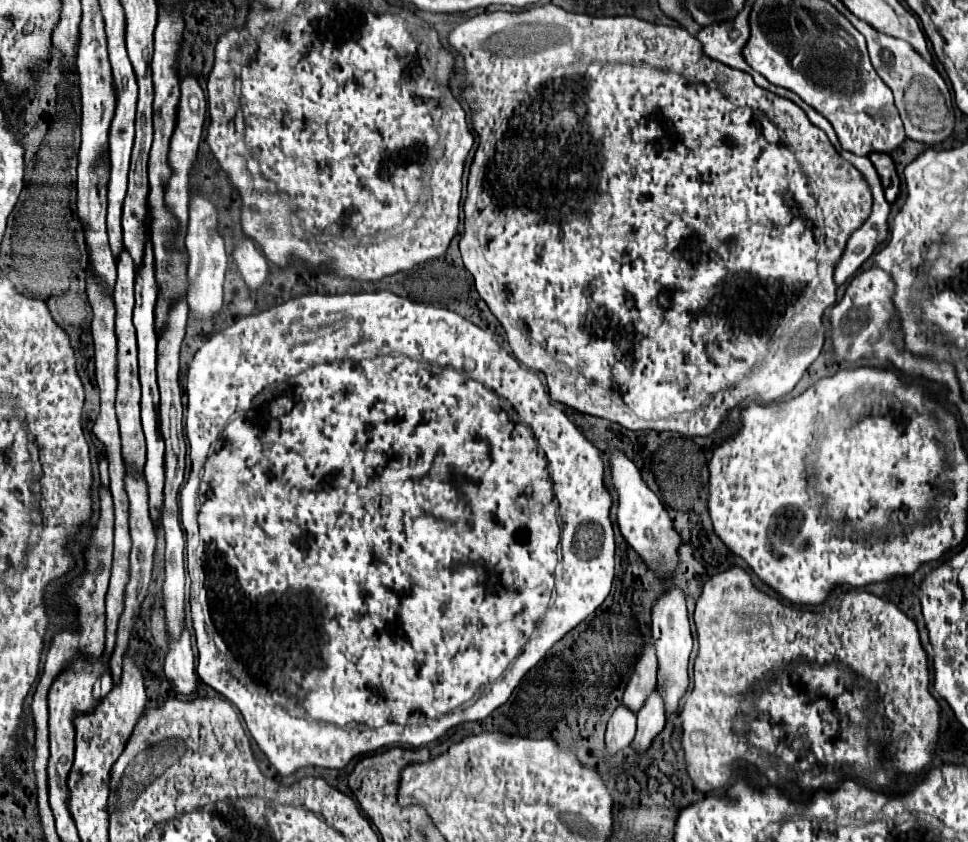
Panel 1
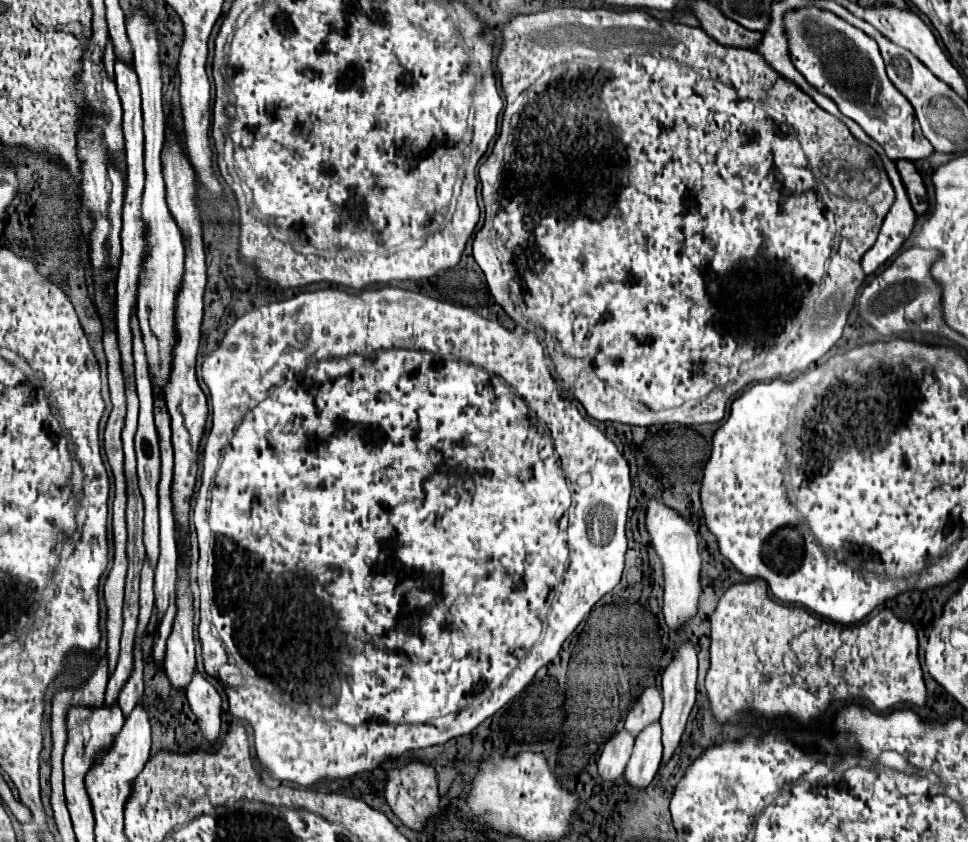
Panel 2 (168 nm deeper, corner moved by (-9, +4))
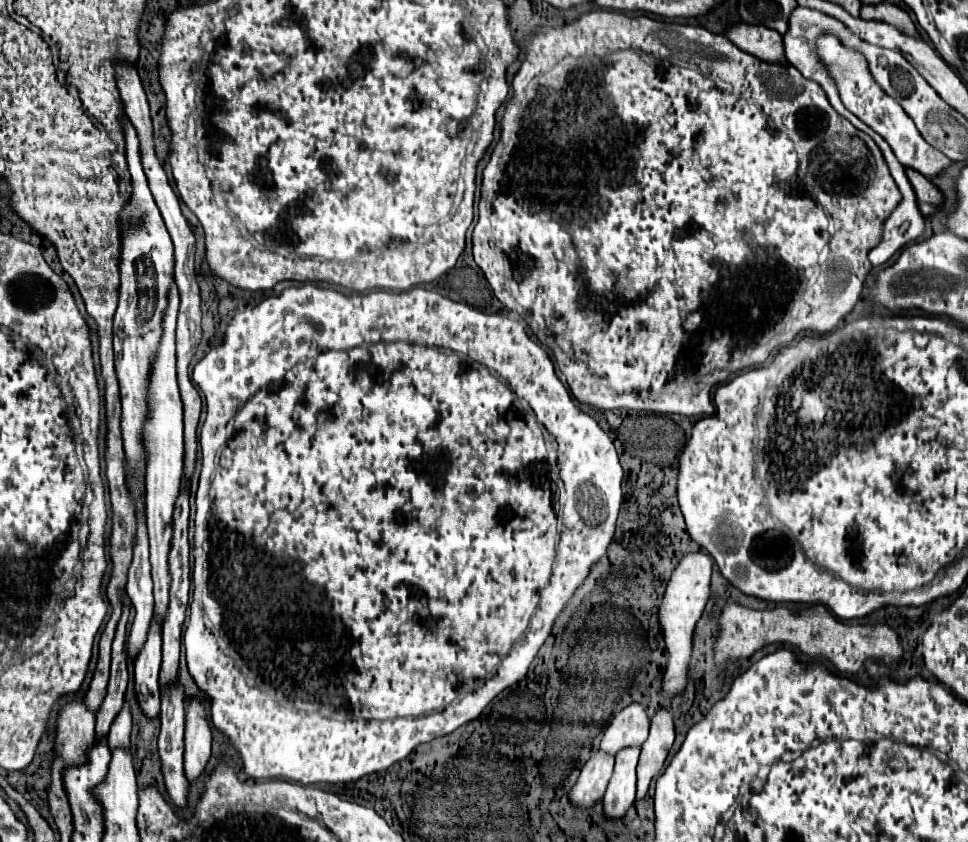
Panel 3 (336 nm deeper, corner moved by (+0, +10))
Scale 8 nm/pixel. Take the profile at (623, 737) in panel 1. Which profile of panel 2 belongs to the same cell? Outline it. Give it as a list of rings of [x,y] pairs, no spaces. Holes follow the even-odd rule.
[[[620,731],[606,743],[598,759],[598,777],[602,781],[616,781],[618,777],[622,777],[624,767],[632,753],[632,745],[634,745],[634,739],[626,731]]]

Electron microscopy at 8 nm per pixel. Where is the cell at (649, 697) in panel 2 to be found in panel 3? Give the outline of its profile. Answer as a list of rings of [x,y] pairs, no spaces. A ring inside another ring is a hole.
[[[631,703],[615,715],[611,725],[605,729],[601,749],[615,755],[619,749],[629,745],[643,745],[649,733],[649,717],[641,703]]]

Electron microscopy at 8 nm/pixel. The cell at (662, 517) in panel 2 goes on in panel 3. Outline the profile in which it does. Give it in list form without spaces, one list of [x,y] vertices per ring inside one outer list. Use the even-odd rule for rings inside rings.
[[[685,553],[681,561],[673,567],[673,573],[667,581],[661,605],[659,605],[659,627],[669,651],[669,663],[663,677],[663,693],[675,695],[683,691],[683,681],[687,679],[687,661],[691,655],[691,639],[695,623],[699,621],[707,597],[709,597],[709,579],[711,579],[711,559],[701,559],[699,553]]]

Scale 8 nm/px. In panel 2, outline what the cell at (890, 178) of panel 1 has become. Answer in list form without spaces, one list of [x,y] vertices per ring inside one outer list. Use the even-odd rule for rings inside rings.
[[[896,161],[896,165],[898,165],[898,171],[900,171],[902,181],[906,185],[906,191],[908,191],[908,197],[910,197],[910,203],[912,203],[914,211],[918,215],[924,215],[930,205],[928,205],[928,195],[926,195],[924,181],[922,181],[918,169],[910,161]]]

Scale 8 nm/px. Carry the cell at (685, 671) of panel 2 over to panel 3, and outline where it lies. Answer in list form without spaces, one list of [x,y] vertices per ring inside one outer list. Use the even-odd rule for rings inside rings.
[[[661,707],[651,717],[649,739],[643,743],[643,749],[641,749],[641,759],[637,765],[637,799],[645,797],[649,783],[661,771],[673,741],[675,741],[673,715],[669,709]]]

